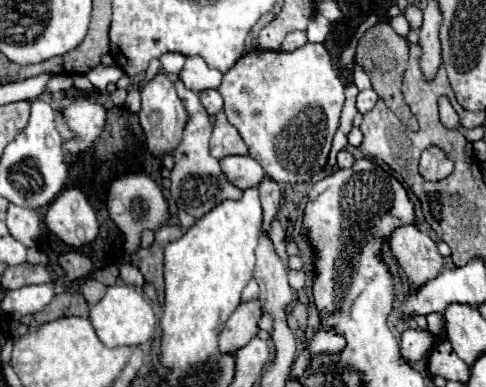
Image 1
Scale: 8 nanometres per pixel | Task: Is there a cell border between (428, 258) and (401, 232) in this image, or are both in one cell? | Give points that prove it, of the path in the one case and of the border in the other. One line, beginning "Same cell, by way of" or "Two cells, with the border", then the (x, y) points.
Same cell, by way of (421, 245)

